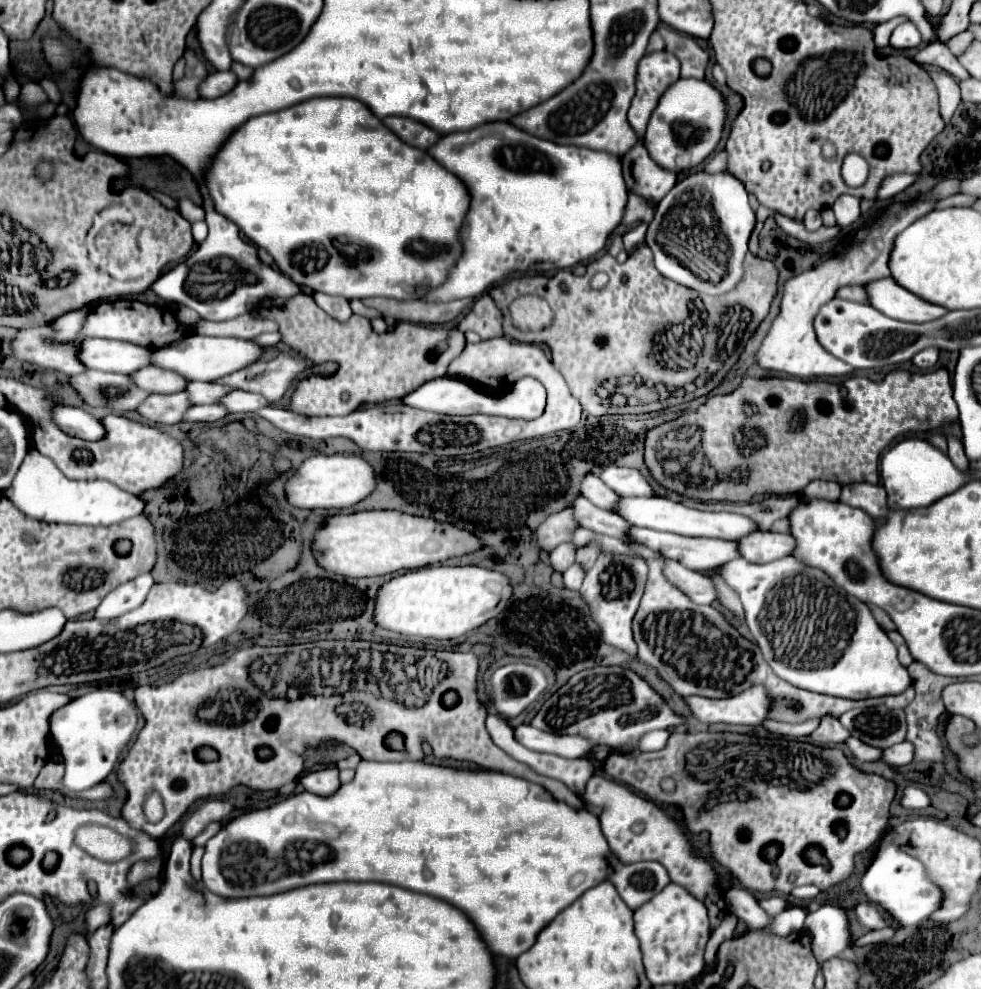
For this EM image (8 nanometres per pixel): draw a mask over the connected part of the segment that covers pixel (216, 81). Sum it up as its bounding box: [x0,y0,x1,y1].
[198,71,236,99]

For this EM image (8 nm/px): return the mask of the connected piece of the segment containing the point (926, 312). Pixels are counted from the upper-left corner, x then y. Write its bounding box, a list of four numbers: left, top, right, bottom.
[864,277,948,323]

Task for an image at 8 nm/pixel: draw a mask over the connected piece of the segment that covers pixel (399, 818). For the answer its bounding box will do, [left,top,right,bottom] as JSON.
[202,761,670,959]

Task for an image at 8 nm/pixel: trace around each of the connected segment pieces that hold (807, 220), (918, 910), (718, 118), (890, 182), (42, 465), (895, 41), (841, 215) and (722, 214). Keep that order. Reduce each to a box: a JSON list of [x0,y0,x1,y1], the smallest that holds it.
[[804,211,822,231],[862,833,942,925],[644,79,724,173],[878,175,918,199],[2,449,144,525],[890,21,922,49],[832,195,860,227],[646,173,754,295]]

